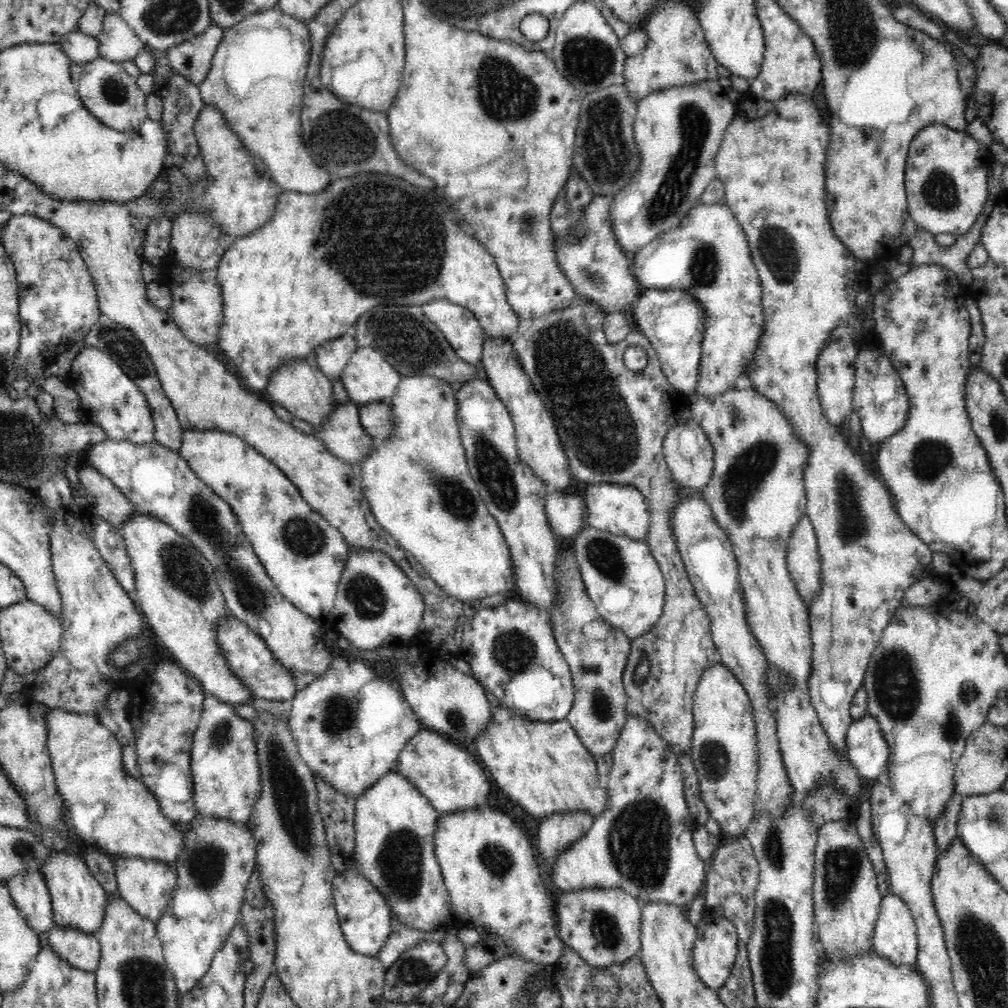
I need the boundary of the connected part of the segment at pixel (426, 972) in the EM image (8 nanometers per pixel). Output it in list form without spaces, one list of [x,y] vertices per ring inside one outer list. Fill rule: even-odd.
[[[426,940],[417,942],[413,947],[406,949],[399,956],[399,960],[387,969],[384,986],[385,1000],[393,1004],[416,1003],[416,998],[422,994],[422,990],[436,979],[446,964],[447,954],[440,943]]]

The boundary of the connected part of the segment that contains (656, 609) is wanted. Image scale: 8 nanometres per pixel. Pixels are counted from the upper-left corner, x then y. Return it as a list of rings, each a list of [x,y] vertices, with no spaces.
[[[594,527],[583,528],[574,540],[577,563],[581,570],[581,577],[586,592],[596,605],[598,613],[605,623],[614,630],[618,629],[631,639],[646,634],[663,614],[665,602],[665,580],[658,561],[654,559],[648,542],[645,540],[631,540],[630,537],[610,534]]]

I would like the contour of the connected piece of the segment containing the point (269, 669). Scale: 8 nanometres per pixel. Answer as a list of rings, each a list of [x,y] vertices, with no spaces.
[[[235,617],[221,619],[218,627],[218,643],[222,647],[222,655],[226,657],[230,671],[242,680],[242,683],[254,693],[256,698],[278,701],[293,700],[298,688],[296,688],[292,673],[274,657],[266,641],[250,630],[245,623]]]

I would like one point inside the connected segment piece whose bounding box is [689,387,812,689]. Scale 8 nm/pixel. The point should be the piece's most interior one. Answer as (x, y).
(757, 494)

